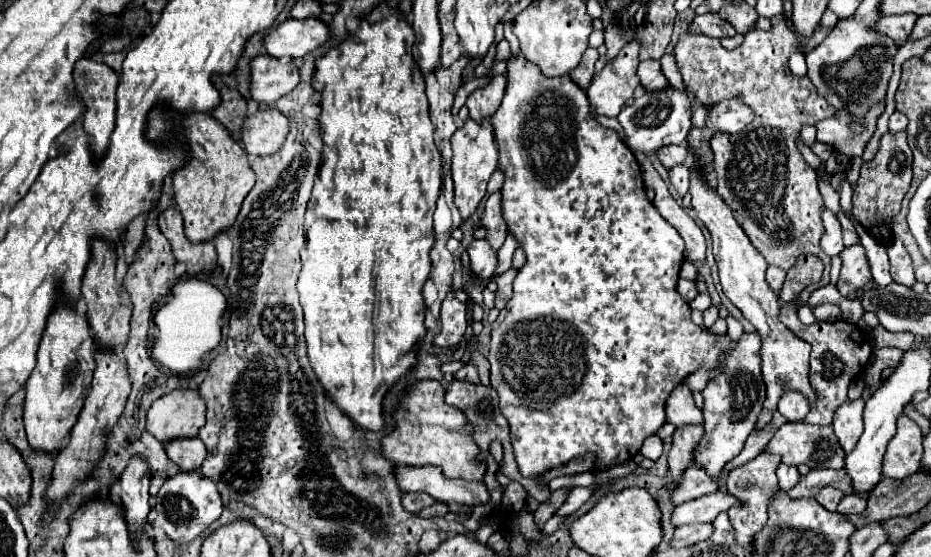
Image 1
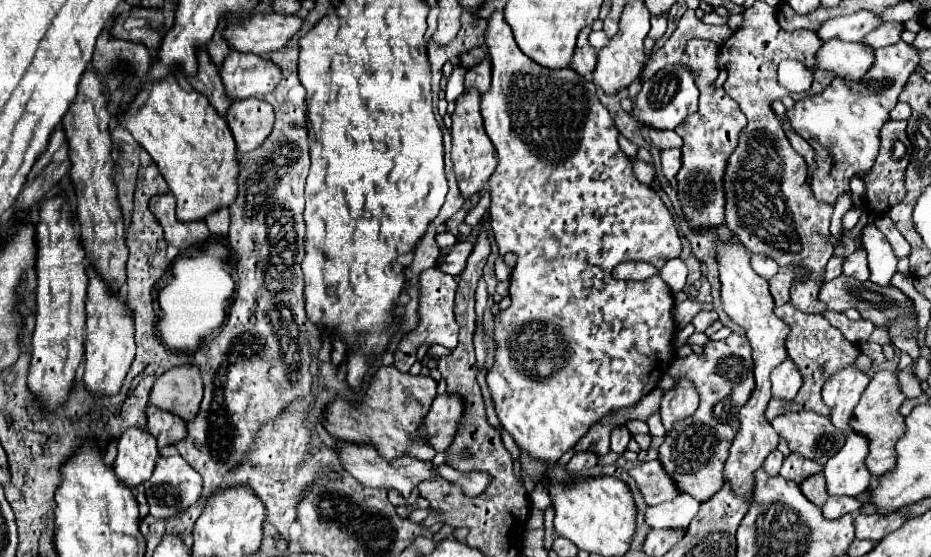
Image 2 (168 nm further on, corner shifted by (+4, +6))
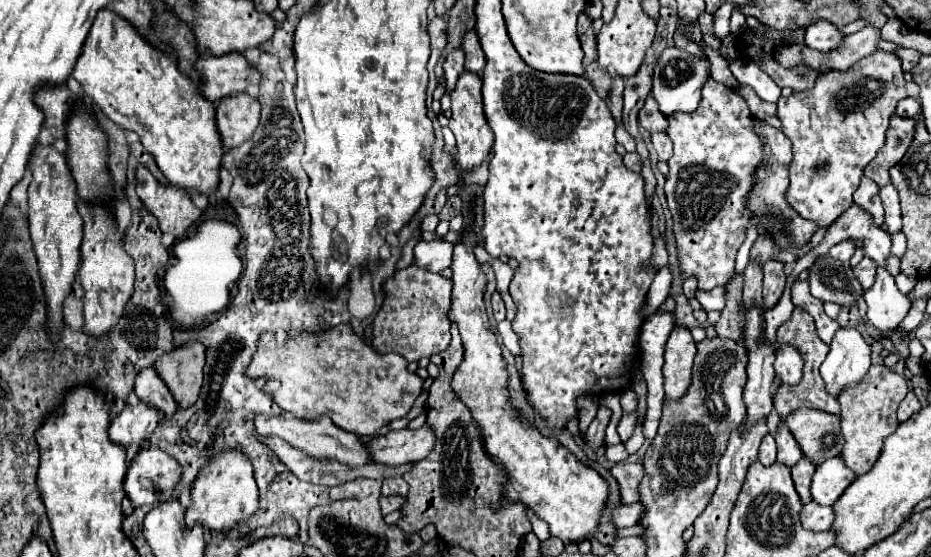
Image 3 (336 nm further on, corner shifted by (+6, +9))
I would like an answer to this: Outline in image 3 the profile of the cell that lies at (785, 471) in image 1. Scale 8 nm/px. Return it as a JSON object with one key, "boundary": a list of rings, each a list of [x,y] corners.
{"boundary":[[[766,434],[762,444],[760,444],[760,454],[758,454],[758,460],[764,464],[764,466],[770,466],[776,462],[776,440],[774,436]]]}

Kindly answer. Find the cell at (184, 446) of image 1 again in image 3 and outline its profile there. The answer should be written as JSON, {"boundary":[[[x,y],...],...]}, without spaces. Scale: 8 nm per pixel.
{"boundary":[[[144,368],[140,370],[136,378],[136,396],[142,402],[148,402],[148,406],[156,406],[156,410],[164,418],[172,418],[178,410],[178,404],[174,402],[170,390],[164,386],[164,382],[158,378],[154,368]]]}

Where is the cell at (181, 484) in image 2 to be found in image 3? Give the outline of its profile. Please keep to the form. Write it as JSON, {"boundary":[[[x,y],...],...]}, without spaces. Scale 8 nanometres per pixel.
{"boundary":[[[144,448],[128,466],[124,490],[134,506],[154,506],[172,496],[182,470],[172,456],[158,448]]]}

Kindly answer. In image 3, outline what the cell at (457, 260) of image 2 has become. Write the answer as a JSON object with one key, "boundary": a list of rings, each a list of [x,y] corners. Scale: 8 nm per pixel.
{"boundary":[[[420,240],[414,248],[414,262],[430,272],[442,272],[446,268],[450,268],[452,264],[452,252],[454,252],[454,244],[452,242],[426,242]]]}

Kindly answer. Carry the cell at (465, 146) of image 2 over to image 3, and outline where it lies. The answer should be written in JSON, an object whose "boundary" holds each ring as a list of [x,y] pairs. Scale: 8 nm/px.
{"boundary":[[[464,70],[458,78],[458,82],[456,82],[456,88],[450,94],[450,98],[452,98],[450,130],[456,136],[456,166],[462,172],[472,172],[472,168],[476,164],[482,164],[486,160],[486,156],[492,152],[494,134],[492,134],[492,130],[490,130],[490,126],[486,124],[486,118],[484,118],[480,88],[482,88],[482,78]]]}

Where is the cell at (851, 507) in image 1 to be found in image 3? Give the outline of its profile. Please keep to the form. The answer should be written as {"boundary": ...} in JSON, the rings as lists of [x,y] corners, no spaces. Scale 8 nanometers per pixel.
{"boundary":[[[810,502],[802,508],[800,512],[800,522],[808,528],[808,530],[814,530],[814,532],[820,532],[820,530],[828,530],[834,522],[834,510],[832,506],[820,506],[816,502]]]}

